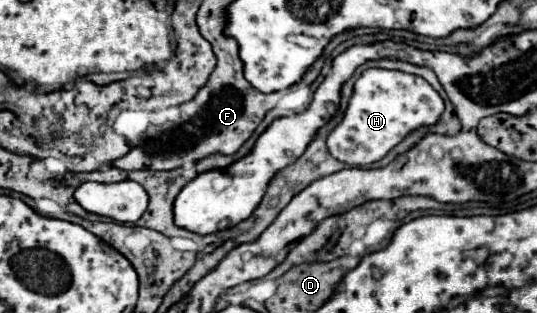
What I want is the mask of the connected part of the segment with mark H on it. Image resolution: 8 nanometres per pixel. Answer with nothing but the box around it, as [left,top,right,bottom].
[327,69,445,167]

